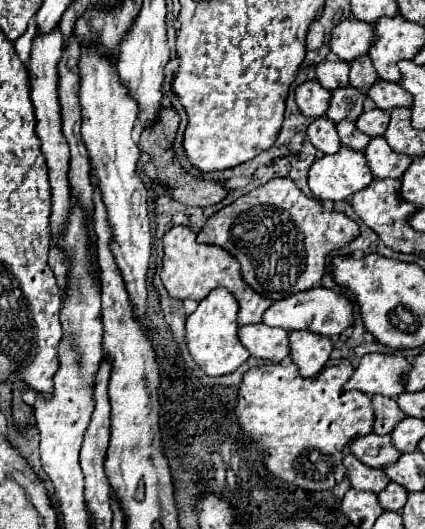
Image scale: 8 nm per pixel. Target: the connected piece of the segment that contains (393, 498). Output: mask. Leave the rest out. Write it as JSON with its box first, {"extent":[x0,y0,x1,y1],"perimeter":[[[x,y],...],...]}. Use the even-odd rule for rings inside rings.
{"extent":[377,482,407,510],"perimeter":[[[389,482],[387,488],[377,494],[377,500],[379,500],[383,510],[401,510],[403,504],[405,504],[405,494],[407,494],[405,488]]]}

